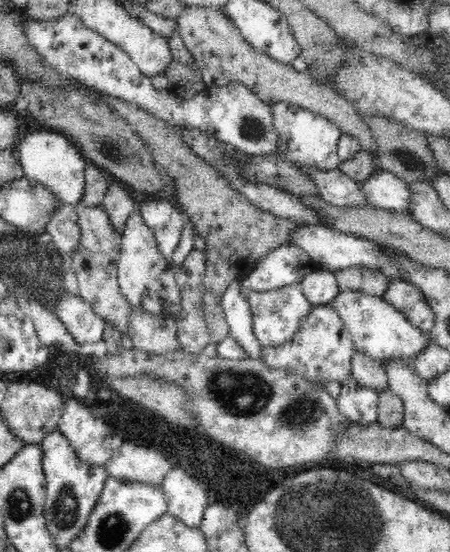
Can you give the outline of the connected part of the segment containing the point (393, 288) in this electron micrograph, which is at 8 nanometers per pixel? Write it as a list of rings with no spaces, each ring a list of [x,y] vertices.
[[[389,278],[381,297],[402,312],[415,328],[422,332],[430,332],[434,325],[434,310],[424,299],[420,288],[408,281]]]

